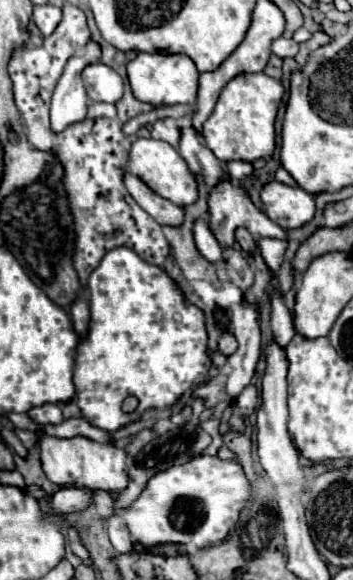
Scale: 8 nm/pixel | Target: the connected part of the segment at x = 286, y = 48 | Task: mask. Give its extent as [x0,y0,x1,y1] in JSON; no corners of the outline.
[273,37,299,59]

